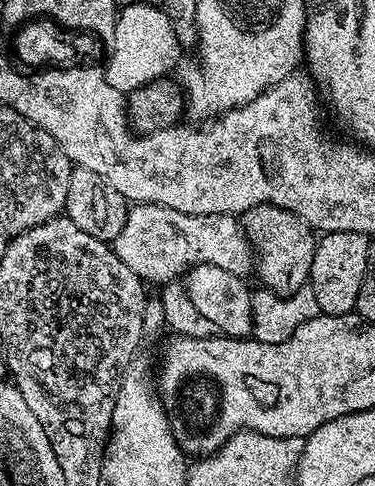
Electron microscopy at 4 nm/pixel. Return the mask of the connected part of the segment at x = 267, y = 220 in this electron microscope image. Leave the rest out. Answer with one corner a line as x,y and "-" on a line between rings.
266,202
240,215
239,221
253,246
255,278
261,281
264,289
273,294
292,296
299,288
306,286
311,260
317,251
317,238
312,226
295,216
295,212
287,212
287,208

